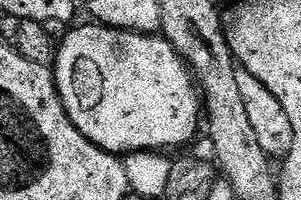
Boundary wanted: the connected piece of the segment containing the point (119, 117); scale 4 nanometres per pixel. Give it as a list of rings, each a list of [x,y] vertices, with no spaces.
[[[90,24],[83,25],[80,29],[69,30],[64,35],[63,41],[61,37],[55,50],[55,63],[53,66],[55,82],[59,88],[59,97],[63,100],[63,106],[73,123],[73,127],[77,127],[77,131],[81,131],[81,135],[85,135],[85,139],[89,139],[97,147],[101,147],[107,153],[116,155],[130,155],[144,151],[171,151],[167,149],[175,149],[178,145],[189,144],[194,139],[195,132],[198,129],[200,132],[201,129],[201,90],[190,66],[183,61],[183,56],[162,35],[130,33],[124,29],[111,29],[108,25]]]

